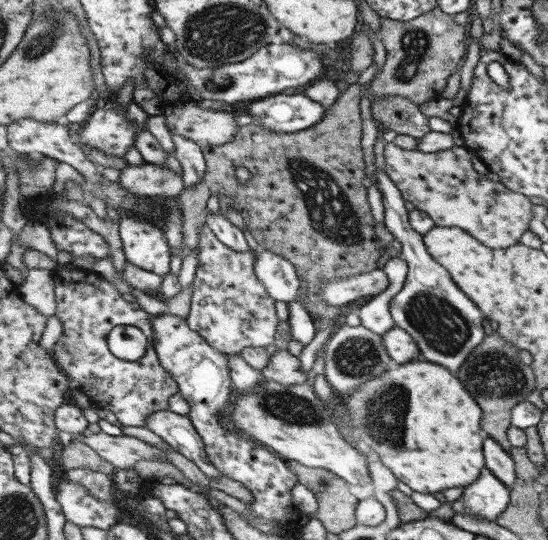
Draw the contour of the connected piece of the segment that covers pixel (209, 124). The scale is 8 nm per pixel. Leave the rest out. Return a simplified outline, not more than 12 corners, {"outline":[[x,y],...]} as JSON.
{"outline":[[194,102],[168,108],[171,134],[202,147],[232,142],[231,110]]}

